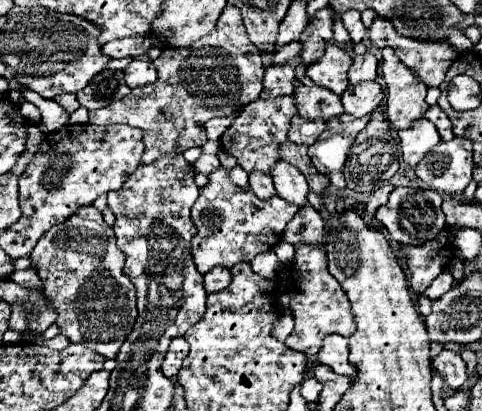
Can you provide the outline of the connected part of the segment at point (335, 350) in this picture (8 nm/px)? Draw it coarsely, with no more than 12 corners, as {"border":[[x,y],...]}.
{"border":[[328,335],[318,361],[338,375],[356,375],[348,361],[348,339]]}

